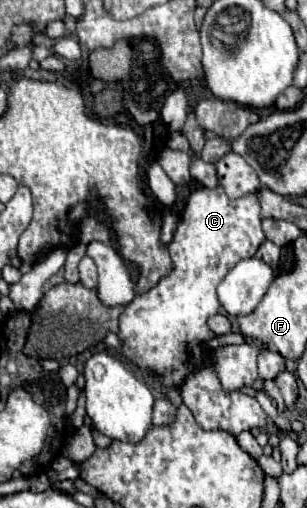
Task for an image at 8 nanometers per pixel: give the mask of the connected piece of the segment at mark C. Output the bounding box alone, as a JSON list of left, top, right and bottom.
[118,186,266,392]

